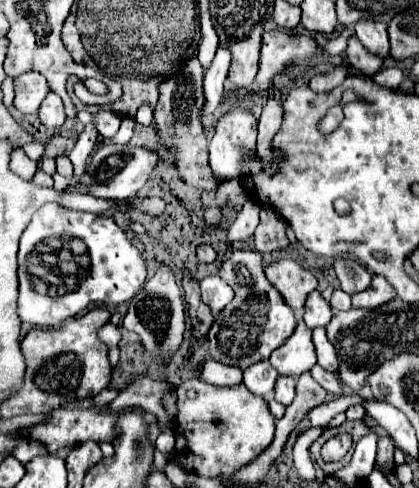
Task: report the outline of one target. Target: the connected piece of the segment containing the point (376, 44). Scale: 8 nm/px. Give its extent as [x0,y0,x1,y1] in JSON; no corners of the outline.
[355,20,389,56]

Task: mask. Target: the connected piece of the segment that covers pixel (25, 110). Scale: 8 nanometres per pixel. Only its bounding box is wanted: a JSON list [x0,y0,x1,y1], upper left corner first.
[15,72,51,114]

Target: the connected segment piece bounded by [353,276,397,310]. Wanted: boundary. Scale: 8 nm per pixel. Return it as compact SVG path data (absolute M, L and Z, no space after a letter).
M373 276L371 286L363 294L353 296L353 308L371 308L373 310L373 308L379 308L379 306L387 304L395 296L397 294L395 294L393 286L387 284L383 276Z

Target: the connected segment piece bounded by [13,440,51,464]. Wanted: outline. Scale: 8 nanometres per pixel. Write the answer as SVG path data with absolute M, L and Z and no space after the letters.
M21 440L19 446L13 450L13 456L19 458L23 464L27 464L31 458L41 456L41 454L51 454L47 448L43 448L41 444L37 444L35 440Z

